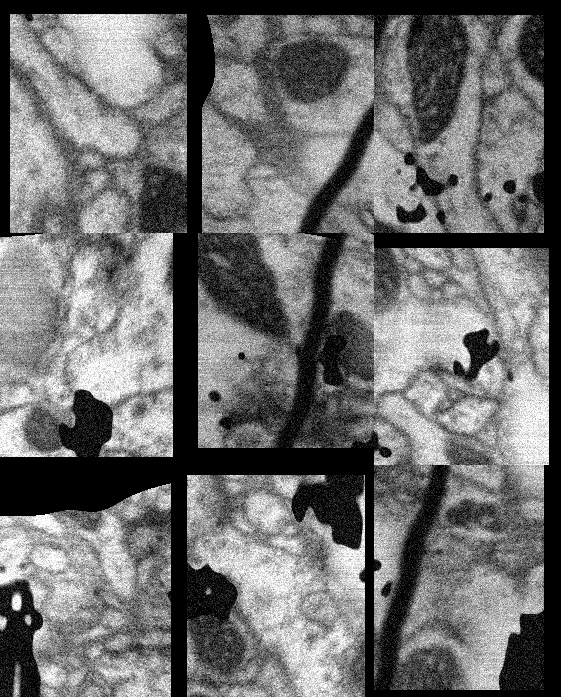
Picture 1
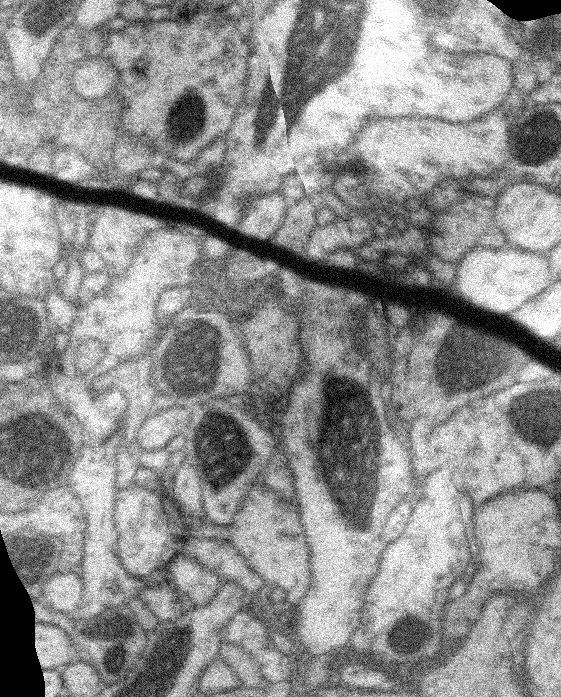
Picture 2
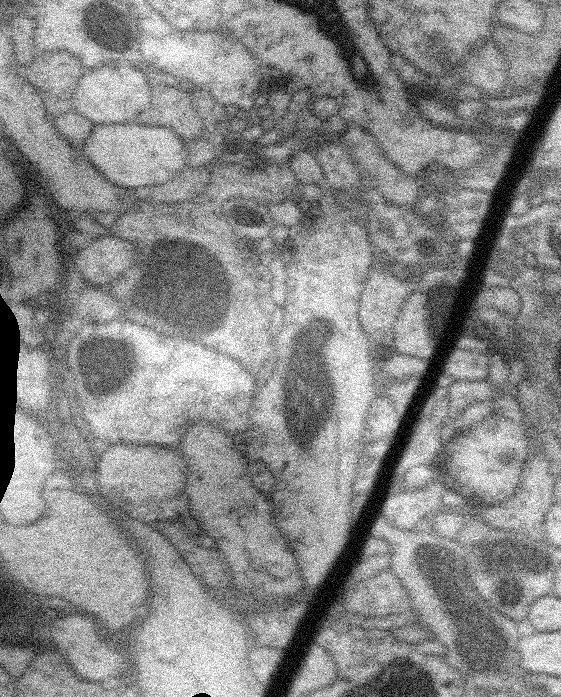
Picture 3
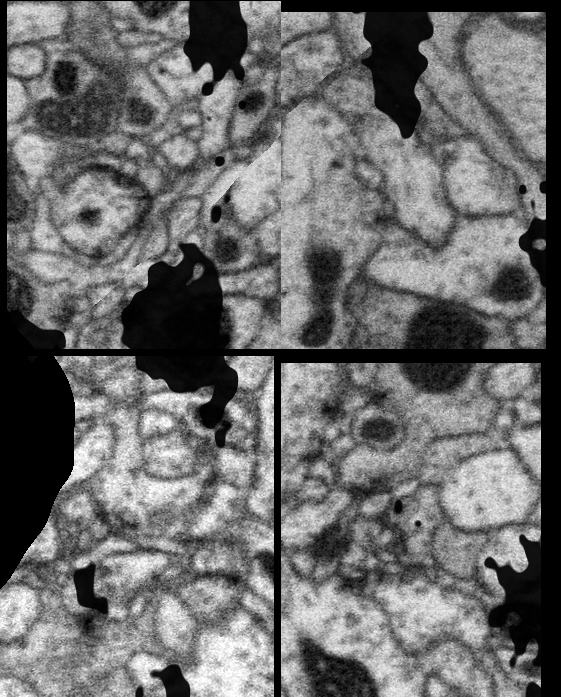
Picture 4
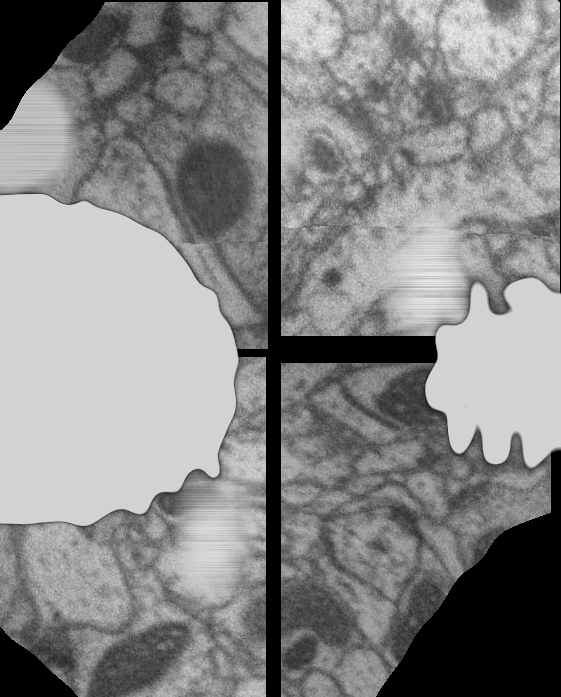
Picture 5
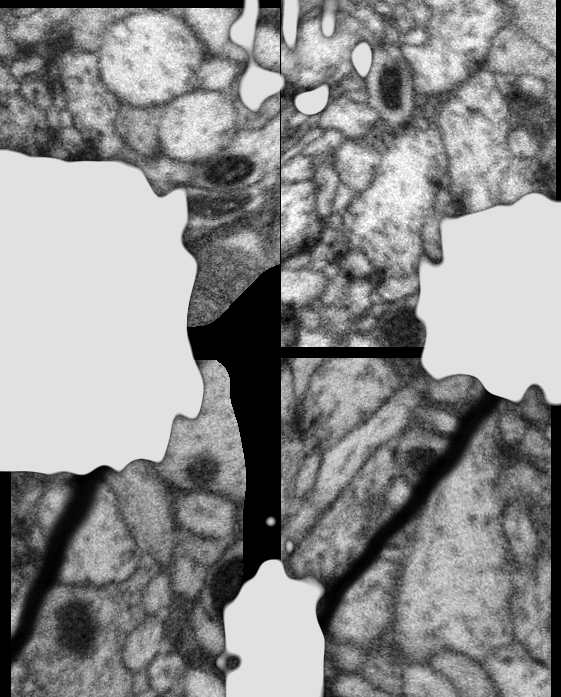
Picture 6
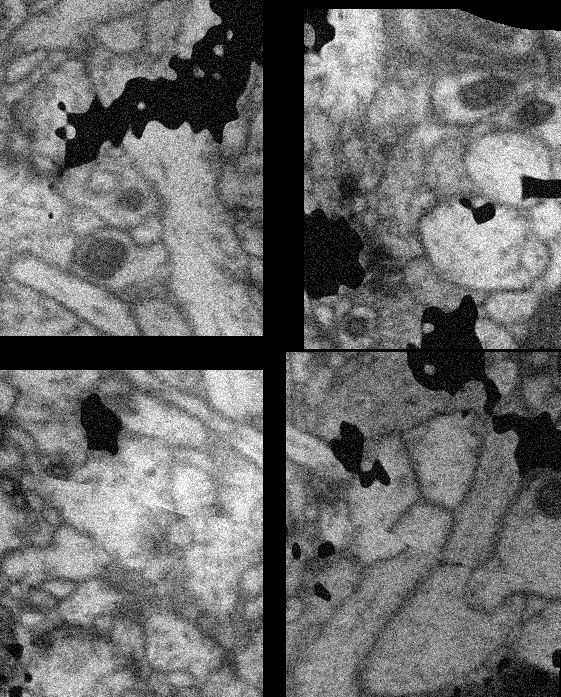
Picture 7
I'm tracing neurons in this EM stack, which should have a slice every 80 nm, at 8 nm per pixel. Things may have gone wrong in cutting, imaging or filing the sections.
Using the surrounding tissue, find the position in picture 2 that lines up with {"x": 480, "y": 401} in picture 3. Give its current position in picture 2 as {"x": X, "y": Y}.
{"x": 141, "y": 475}

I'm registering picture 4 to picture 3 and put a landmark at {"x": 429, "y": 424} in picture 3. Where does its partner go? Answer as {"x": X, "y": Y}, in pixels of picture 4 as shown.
{"x": 158, "y": 239}

